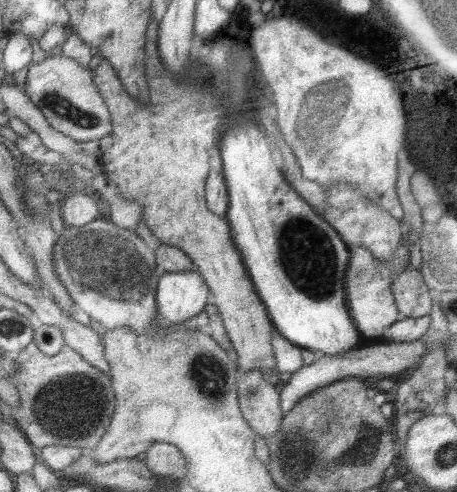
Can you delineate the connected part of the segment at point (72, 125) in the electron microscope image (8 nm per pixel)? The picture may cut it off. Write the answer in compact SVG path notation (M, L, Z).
M63 53L53 57L45 55L41 63L29 63L25 81L25 95L37 105L55 131L69 135L75 143L101 141L111 133L111 113L93 83L93 71L83 69L75 59L69 59Z

